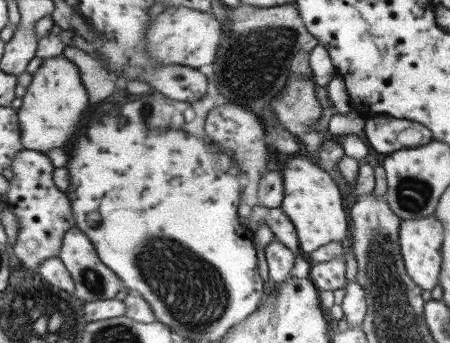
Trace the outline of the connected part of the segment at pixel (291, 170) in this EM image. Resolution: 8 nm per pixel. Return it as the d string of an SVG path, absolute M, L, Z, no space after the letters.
M298 154L289 156L282 164L282 175L285 185L285 198L282 202L282 209L296 226L297 234L301 243L302 255L315 252L318 246L327 242L338 242L343 245L343 238L347 240L347 214L341 206L341 196L333 180L317 168L310 156Z

